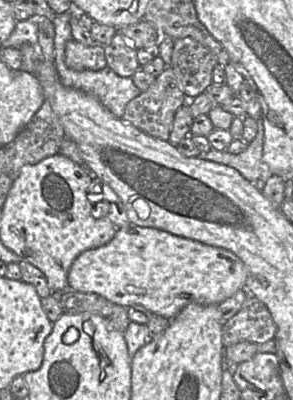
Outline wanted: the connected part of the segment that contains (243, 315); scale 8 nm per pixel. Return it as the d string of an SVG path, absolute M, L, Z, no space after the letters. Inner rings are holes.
M249 296L241 309L222 325L224 348L241 341L262 344L272 340L276 326L267 307L256 297Z

